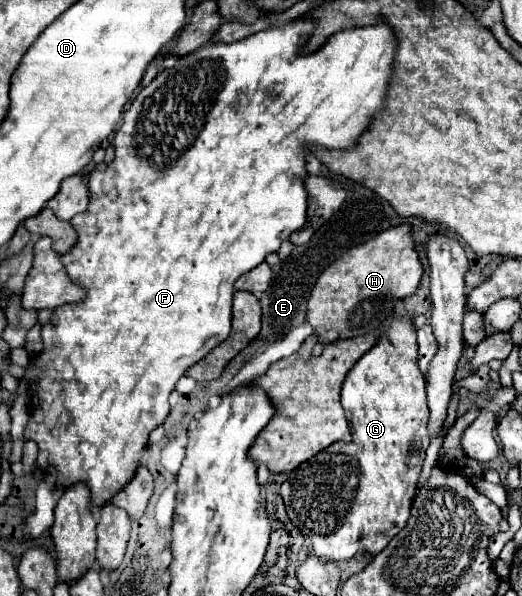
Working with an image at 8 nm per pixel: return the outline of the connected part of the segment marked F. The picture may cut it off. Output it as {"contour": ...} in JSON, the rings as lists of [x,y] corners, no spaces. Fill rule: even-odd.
{"contour":[[[299,18],[299,20],[293,20],[293,22],[289,22],[289,24],[283,24],[283,26],[275,26],[275,28],[267,28],[267,30],[261,30],[261,32],[257,32],[257,34],[253,34],[253,36],[249,36],[249,38],[243,38],[243,40],[239,40],[239,42],[233,42],[233,44],[207,44],[207,46],[205,46],[205,48],[201,48],[201,50],[197,50],[197,52],[193,52],[193,54],[187,54],[187,56],[183,56],[183,58],[179,58],[179,62],[177,62],[177,64],[175,64],[175,66],[173,66],[173,68],[167,68],[167,70],[163,70],[163,72],[161,72],[161,74],[159,74],[159,76],[157,76],[157,78],[155,78],[155,80],[153,80],[153,82],[151,82],[151,84],[149,84],[149,86],[145,86],[145,88],[143,88],[143,90],[141,90],[141,92],[139,92],[139,96],[137,96],[137,98],[135,98],[135,100],[133,100],[133,104],[131,104],[131,108],[129,108],[129,110],[125,110],[125,114],[123,114],[123,124],[121,124],[121,128],[119,128],[119,130],[117,130],[117,138],[115,138],[115,140],[113,140],[113,146],[115,146],[115,150],[117,150],[117,158],[115,158],[115,160],[113,160],[113,162],[111,162],[111,164],[109,164],[109,166],[107,166],[107,168],[105,168],[105,170],[103,170],[103,172],[97,172],[97,170],[93,170],[93,172],[91,172],[91,180],[89,180],[89,196],[91,196],[91,202],[89,202],[89,206],[87,206],[87,210],[85,210],[85,212],[81,212],[81,214],[77,214],[77,216],[75,216],[75,218],[73,218],[73,220],[71,220],[71,224],[73,224],[73,226],[75,226],[75,232],[77,232],[77,236],[79,236],[79,242],[75,242],[75,246],[73,246],[73,248],[71,248],[71,250],[69,250],[69,252],[67,252],[67,254],[63,254],[63,256],[61,256],[61,262],[63,262],[63,266],[65,266],[65,272],[67,272],[67,274],[69,274],[69,278],[71,278],[71,282],[77,282],[77,284],[81,284],[81,286],[83,286],[83,288],[85,288],[85,290],[87,290],[87,296],[85,296],[85,300],[81,300],[81,302],[77,302],[77,304],[65,304],[65,306],[59,306],[59,308],[55,308],[55,310],[53,310],[53,316],[51,316],[51,320],[49,320],[49,324],[45,324],[45,326],[43,326],[43,328],[41,328],[41,338],[43,338],[43,350],[41,350],[41,352],[39,352],[39,364],[37,364],[37,366],[39,366],[39,368],[41,368],[41,370],[43,370],[43,374],[41,374],[41,376],[39,376],[39,378],[37,378],[37,380],[33,380],[33,382],[31,382],[31,392],[29,392],[29,400],[31,400],[31,418],[29,418],[29,424],[27,424],[27,426],[25,426],[25,440],[35,440],[35,442],[37,442],[37,446],[39,446],[39,450],[45,450],[45,452],[49,452],[49,456],[47,456],[47,464],[45,464],[45,466],[43,466],[43,472],[49,472],[49,468],[55,468],[55,470],[57,470],[57,482],[55,482],[55,486],[57,486],[57,488],[69,488],[69,486],[73,486],[73,484],[77,484],[77,482],[85,482],[85,484],[87,484],[87,486],[89,486],[89,490],[91,490],[91,504],[93,504],[93,508],[95,508],[95,506],[105,506],[105,502],[109,502],[109,500],[111,500],[111,498],[113,498],[113,496],[115,496],[115,494],[117,494],[117,492],[121,492],[121,490],[123,490],[123,488],[125,488],[125,484],[127,484],[127,482],[131,482],[131,478],[133,478],[133,476],[135,476],[135,470],[137,470],[137,468],[139,468],[139,460],[141,460],[141,452],[143,452],[143,450],[145,450],[145,446],[147,446],[147,442],[149,442],[149,434],[151,434],[151,432],[153,432],[153,430],[155,430],[155,428],[157,428],[157,426],[159,426],[159,424],[161,424],[161,422],[163,422],[163,420],[165,420],[165,418],[167,418],[167,414],[169,414],[169,394],[171,394],[171,390],[173,390],[173,388],[175,388],[175,384],[177,384],[177,380],[179,380],[179,378],[181,378],[181,376],[183,376],[183,374],[185,374],[185,370],[187,370],[187,368],[189,368],[189,366],[193,366],[193,364],[197,364],[197,362],[199,362],[199,360],[201,360],[201,358],[205,358],[205,356],[207,356],[207,354],[209,354],[209,352],[211,352],[211,350],[213,350],[213,348],[215,348],[215,346],[217,346],[217,344],[221,344],[221,342],[223,342],[223,340],[225,340],[225,338],[227,338],[227,336],[229,336],[229,332],[231,332],[231,300],[233,300],[233,294],[235,294],[235,290],[233,290],[233,284],[235,284],[235,280],[237,280],[237,278],[239,278],[239,276],[241,276],[241,274],[245,274],[245,272],[249,272],[249,270],[253,270],[253,268],[255,268],[255,266],[259,266],[259,264],[261,264],[261,262],[263,262],[263,260],[265,260],[265,256],[267,256],[267,254],[271,254],[271,252],[277,252],[277,250],[279,250],[279,246],[281,246],[281,242],[283,242],[283,240],[287,240],[287,238],[289,238],[289,236],[291,236],[291,232],[295,232],[295,230],[299,230],[299,228],[301,228],[301,226],[303,226],[303,224],[305,224],[305,216],[307,216],[307,192],[305,192],[305,186],[303,186],[303,178],[305,178],[305,176],[307,176],[307,172],[305,172],[305,154],[307,154],[307,150],[305,150],[305,148],[307,148],[307,146],[311,146],[311,144],[319,144],[319,146],[325,146],[325,148],[351,148],[351,146],[355,146],[355,142],[357,142],[357,138],[359,138],[359,136],[361,136],[361,134],[363,134],[363,132],[365,132],[365,128],[367,128],[367,126],[369,126],[369,120],[371,120],[371,116],[373,116],[373,114],[375,114],[375,112],[377,112],[377,110],[379,110],[379,108],[381,108],[381,106],[383,106],[383,100],[385,100],[385,94],[387,94],[387,86],[389,86],[389,78],[391,78],[391,74],[393,74],[393,56],[395,56],[395,50],[397,50],[397,40],[395,40],[395,36],[393,36],[393,30],[391,30],[391,28],[389,28],[389,26],[387,26],[387,24],[377,24],[377,26],[367,26],[367,28],[351,28],[351,30],[343,30],[343,32],[339,32],[339,34],[333,34],[333,36],[331,36],[331,38],[329,38],[329,40],[327,40],[327,42],[325,42],[325,46],[321,46],[321,48],[319,48],[319,50],[317,50],[317,52],[313,52],[313,54],[307,54],[307,56],[303,56],[303,54],[301,54],[301,50],[303,50],[303,46],[305,46],[305,38],[307,38],[307,36],[309,36],[309,34],[311,34],[311,30],[313,30],[313,22],[307,22],[307,20],[303,20],[303,18]],[[57,398],[61,398],[61,400],[63,400],[63,414],[61,414],[61,416],[59,416],[59,420],[55,420],[55,400],[57,400]]]}

